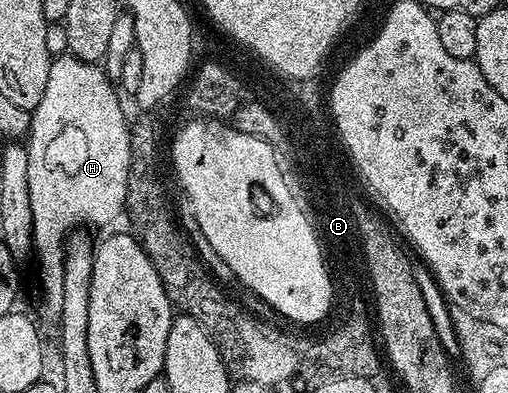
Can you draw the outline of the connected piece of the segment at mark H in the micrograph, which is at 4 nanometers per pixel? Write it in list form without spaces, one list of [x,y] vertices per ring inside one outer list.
[[[57,55],[53,57],[53,66],[47,75],[47,91],[43,91],[43,99],[39,99],[37,108],[32,110],[33,122],[27,138],[27,187],[31,187],[33,253],[37,257],[45,309],[53,319],[60,318],[63,307],[65,252],[71,234],[78,227],[105,225],[125,213],[131,163],[131,125],[128,120],[125,122],[120,99],[114,82],[100,64],[81,61],[72,55]]]

